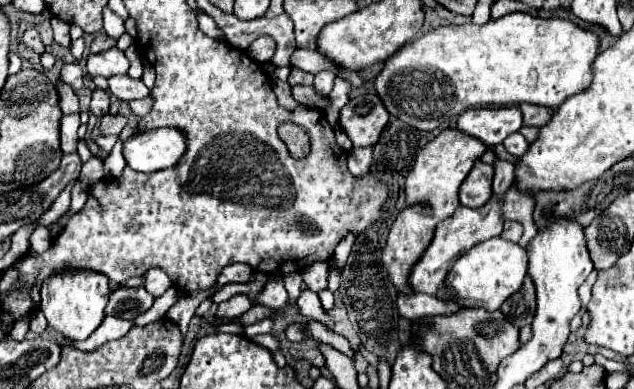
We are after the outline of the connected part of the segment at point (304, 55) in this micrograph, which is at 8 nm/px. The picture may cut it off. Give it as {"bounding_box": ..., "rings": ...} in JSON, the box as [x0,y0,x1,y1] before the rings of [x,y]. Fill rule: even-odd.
{"bounding_box":[292,48,340,74],"rings":[[[298,48],[292,54],[292,68],[300,68],[310,74],[318,74],[320,70],[330,70],[334,74],[340,74],[340,68],[332,64],[328,58],[324,58],[316,50],[302,50],[302,48]]]}

